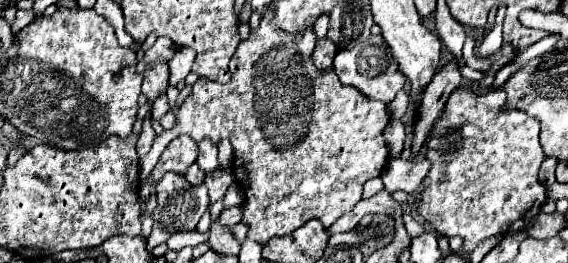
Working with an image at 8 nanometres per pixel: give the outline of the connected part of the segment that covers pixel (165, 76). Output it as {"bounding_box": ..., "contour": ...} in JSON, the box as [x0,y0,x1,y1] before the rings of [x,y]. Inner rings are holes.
{"bounding_box":[141,60,169,106],"contour":[[[157,60],[155,66],[147,70],[143,76],[141,92],[147,96],[147,104],[153,106],[155,98],[167,92],[167,86],[169,86],[169,68],[167,64],[163,64],[163,60]]]}

